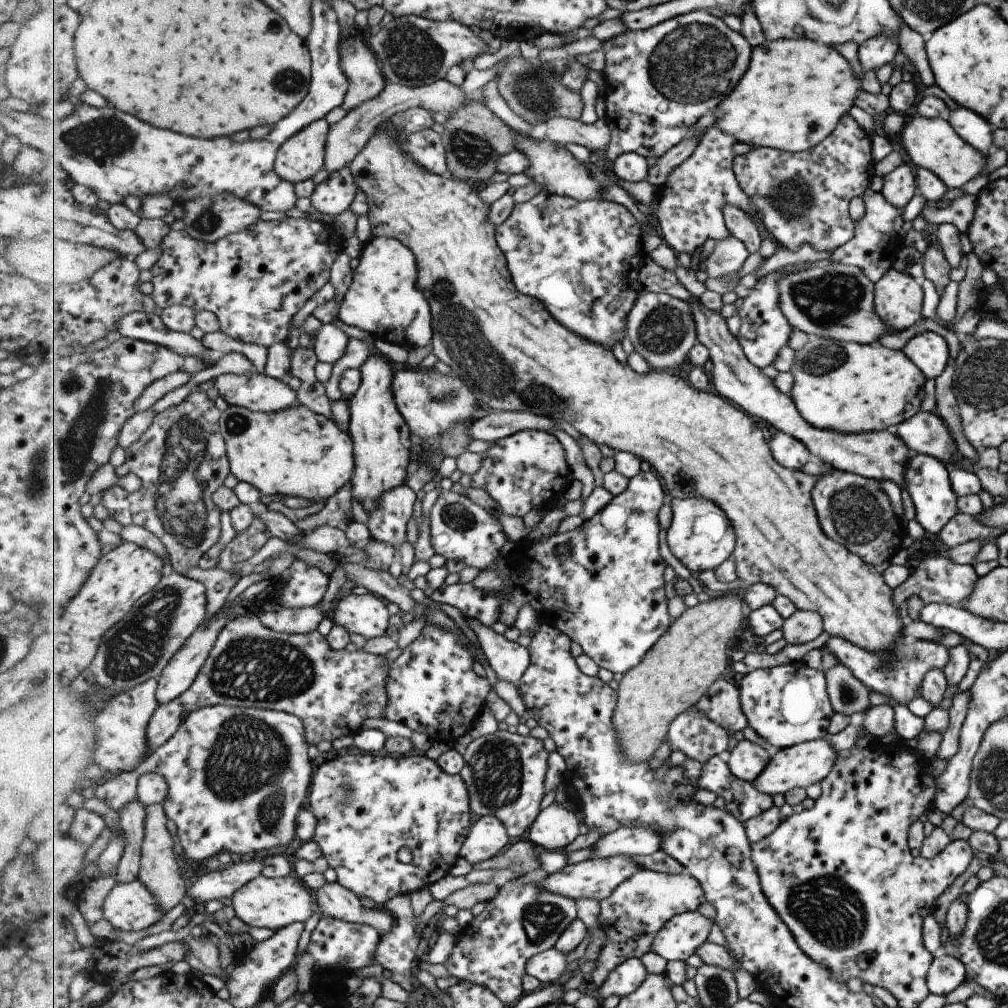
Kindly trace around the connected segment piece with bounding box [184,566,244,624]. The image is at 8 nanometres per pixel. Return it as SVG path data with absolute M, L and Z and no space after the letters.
M198 566L184 575L206 584L206 618L204 624L210 624L220 614L230 592L240 584L240 579L244 577L240 576L240 572L236 575L233 570L221 569L220 567L204 570Z

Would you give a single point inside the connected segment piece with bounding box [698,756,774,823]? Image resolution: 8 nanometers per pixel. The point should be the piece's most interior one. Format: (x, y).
(745, 800)

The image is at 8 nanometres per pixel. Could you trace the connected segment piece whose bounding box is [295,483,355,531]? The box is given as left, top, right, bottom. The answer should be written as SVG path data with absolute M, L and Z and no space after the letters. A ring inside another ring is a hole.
M354 483L348 484L335 499L332 499L330 503L326 502L321 511L297 520L295 524L302 530L313 531L320 526L330 525L345 531L355 520L352 512L354 498Z

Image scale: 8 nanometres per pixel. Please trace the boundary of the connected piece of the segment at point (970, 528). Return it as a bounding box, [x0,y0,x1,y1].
[939,513,1006,548]

